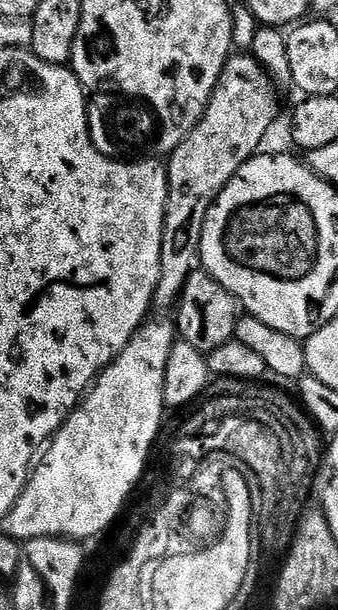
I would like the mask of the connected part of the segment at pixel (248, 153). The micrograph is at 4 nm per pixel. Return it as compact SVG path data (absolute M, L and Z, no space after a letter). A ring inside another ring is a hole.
M232 54L228 56L225 66L221 70L221 78L213 90L213 94L207 103L207 109L203 117L197 122L197 126L187 135L185 142L177 146L169 154L171 161L166 161L167 170L167 209L165 210L165 222L163 223L163 237L161 238L161 270L159 271L159 285L155 291L153 301L156 309L167 312L176 307L179 295L185 290L185 282L192 272L196 271L200 263L199 251L201 250L201 234L205 230L205 218L213 206L213 202L221 194L221 190L231 179L237 170L245 162L249 162L252 156L260 151L263 139L279 112L279 100L275 97L277 91L267 71L255 61L254 56L244 54Z

